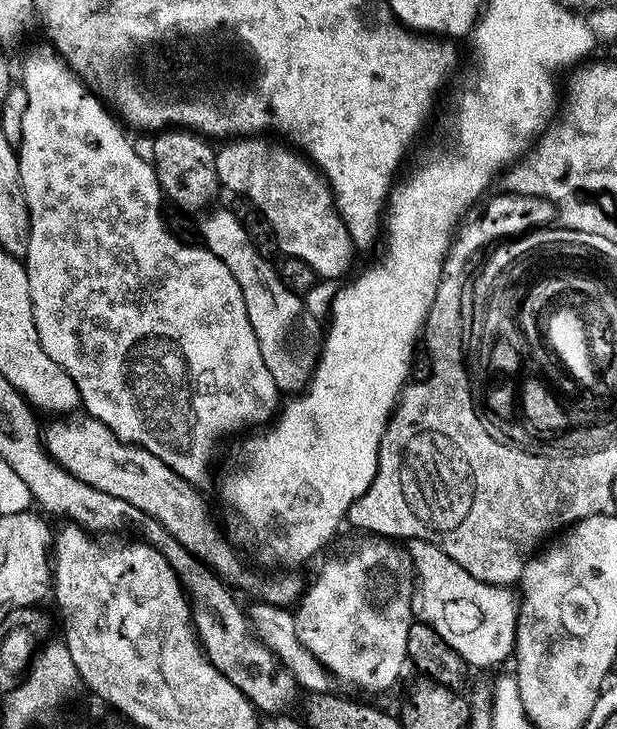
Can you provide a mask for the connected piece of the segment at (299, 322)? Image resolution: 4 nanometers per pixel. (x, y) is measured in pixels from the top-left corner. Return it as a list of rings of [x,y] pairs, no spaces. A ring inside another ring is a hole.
[[[214,209],[201,222],[200,232],[204,235],[203,247],[210,249],[215,256],[222,258],[222,262],[226,262],[226,266],[230,266],[230,274],[234,274],[234,282],[238,282],[242,290],[246,314],[250,318],[250,326],[254,326],[254,338],[258,338],[258,350],[262,354],[262,362],[266,362],[266,370],[270,370],[270,378],[274,378],[281,393],[303,392],[320,359],[321,321],[312,316],[299,295],[296,297],[280,281],[279,274],[264,261],[263,254],[256,249],[243,222],[230,209]]]

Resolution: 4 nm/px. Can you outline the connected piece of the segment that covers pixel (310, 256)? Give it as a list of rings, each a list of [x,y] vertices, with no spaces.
[[[232,138],[221,144],[216,148],[221,185],[245,196],[268,219],[277,246],[313,268],[317,277],[334,281],[347,277],[354,245],[324,173],[297,149],[272,138]]]

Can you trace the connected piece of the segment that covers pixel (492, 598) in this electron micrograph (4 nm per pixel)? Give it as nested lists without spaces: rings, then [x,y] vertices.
[[[413,539],[406,549],[418,577],[413,617],[421,624],[429,624],[471,667],[486,668],[509,659],[515,651],[519,612],[515,591],[506,586],[483,584],[429,540]]]

